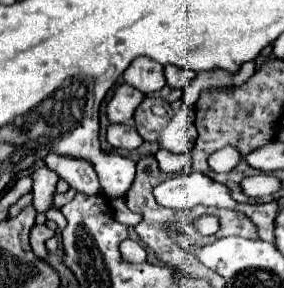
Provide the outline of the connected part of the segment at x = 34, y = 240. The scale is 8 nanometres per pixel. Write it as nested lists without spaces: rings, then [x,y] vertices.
[[[35,224],[31,234],[29,234],[29,244],[33,254],[37,254],[37,258],[47,258],[47,250],[45,250],[45,240],[51,238],[55,232],[49,230],[45,224]]]

